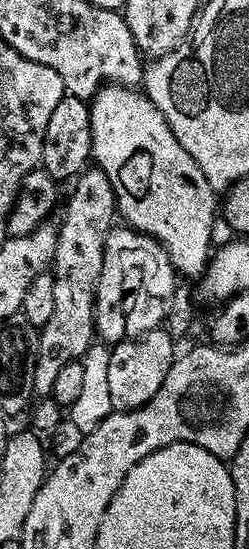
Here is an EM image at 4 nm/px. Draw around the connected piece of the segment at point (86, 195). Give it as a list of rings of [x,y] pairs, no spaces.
[[[88,169],[78,176],[75,185],[67,217],[60,228],[59,249],[55,254],[53,298],[57,310],[53,312],[49,325],[42,327],[39,333],[35,382],[35,394],[39,397],[53,396],[57,377],[65,367],[86,359],[87,352],[96,346],[95,300],[99,297],[99,282],[105,269],[107,242],[117,227],[117,200],[107,174],[98,169]]]

